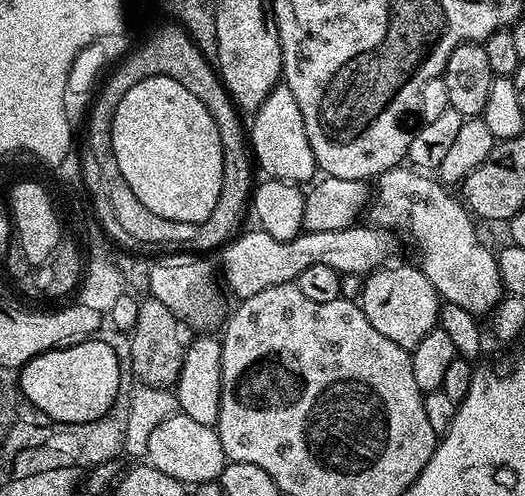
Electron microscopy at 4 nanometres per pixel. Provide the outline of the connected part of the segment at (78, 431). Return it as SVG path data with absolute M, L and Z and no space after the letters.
M111 325L101 328L100 338L103 343L115 351L119 363L119 392L114 405L102 417L94 421L81 423L45 422L48 431L40 431L40 435L32 435L32 447L36 447L36 463L47 469L91 469L104 462L119 460L126 441L126 425L130 418L131 393L136 388L136 378L133 373L133 361L130 357L129 336Z

